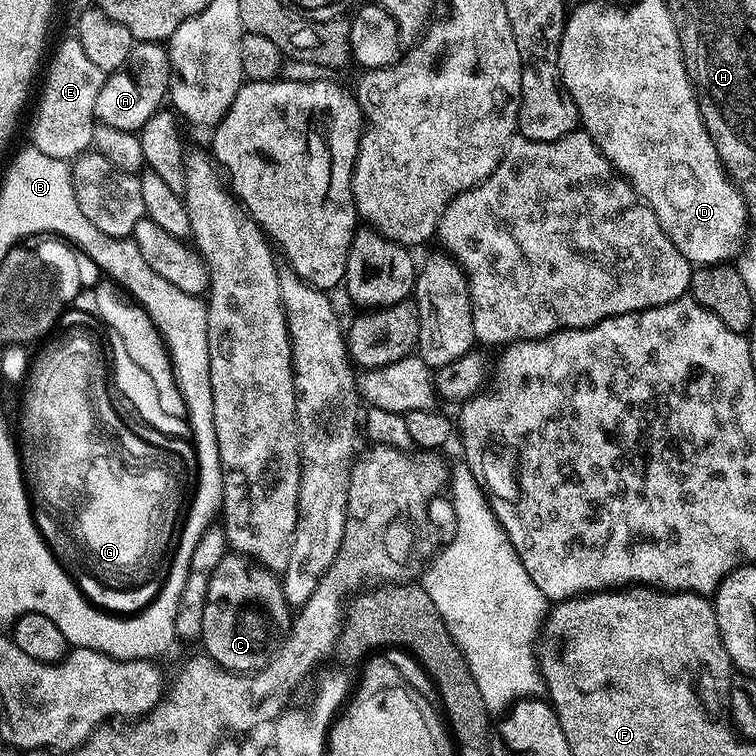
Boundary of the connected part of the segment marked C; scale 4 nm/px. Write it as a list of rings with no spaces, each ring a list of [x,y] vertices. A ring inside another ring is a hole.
[[[229,554],[218,562],[210,578],[210,590],[206,594],[206,611],[202,614],[202,630],[199,639],[204,640],[203,651],[218,667],[235,674],[255,674],[271,662],[276,651],[292,630],[294,612],[283,593],[281,581],[273,573],[257,565],[250,556]]]

